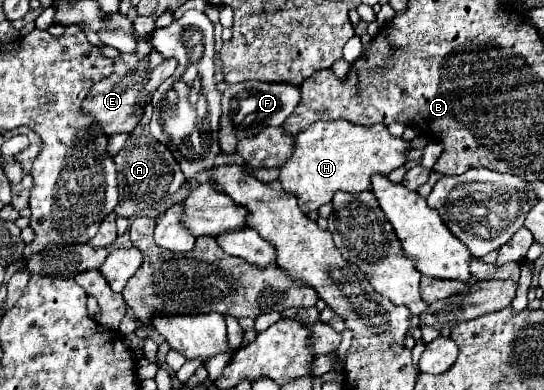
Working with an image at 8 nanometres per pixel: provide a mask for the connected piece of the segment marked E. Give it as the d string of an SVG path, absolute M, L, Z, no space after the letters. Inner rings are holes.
M137 16L133 20L133 28L137 32L137 48L131 54L119 54L119 58L113 60L113 74L109 78L103 78L95 82L83 102L83 110L95 118L99 124L99 130L107 136L117 134L117 132L131 132L143 116L143 104L139 102L139 94L145 90L145 84L149 82L149 72L163 62L163 56L151 46L151 32L157 28L155 26L157 18L155 16Z

